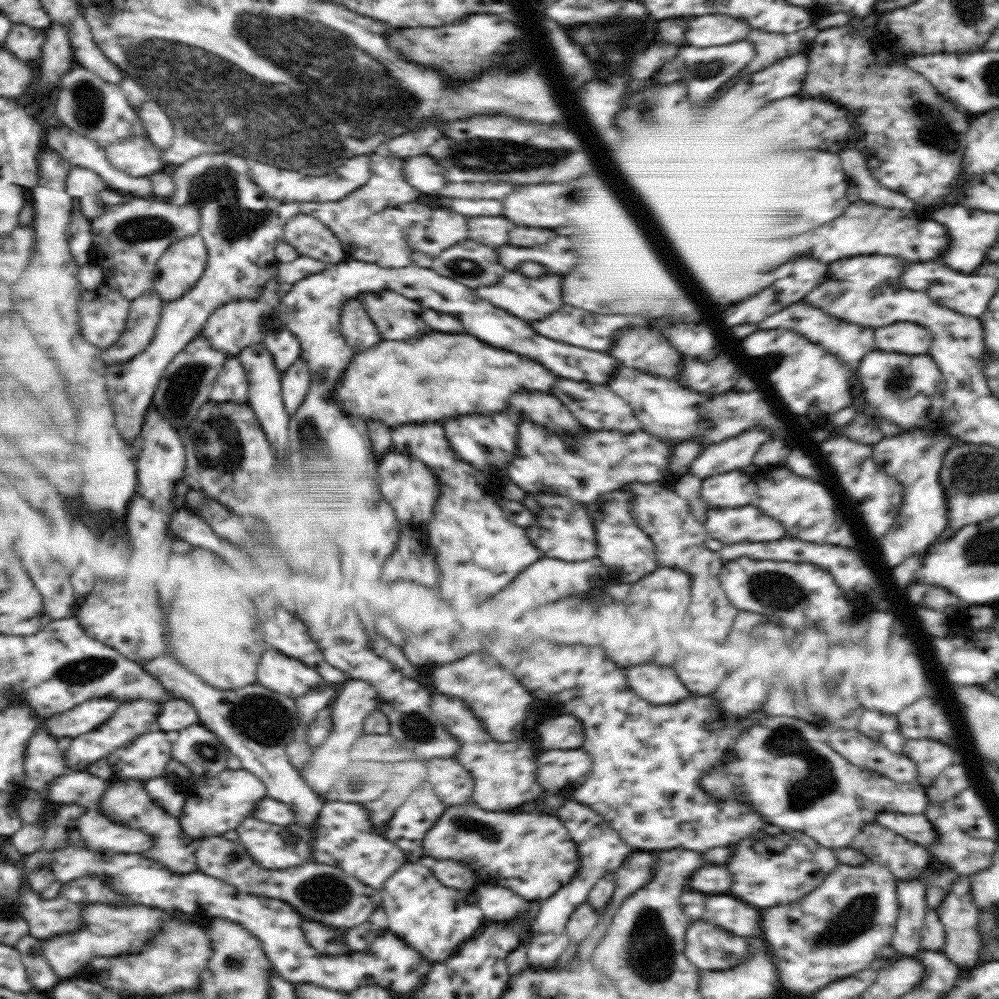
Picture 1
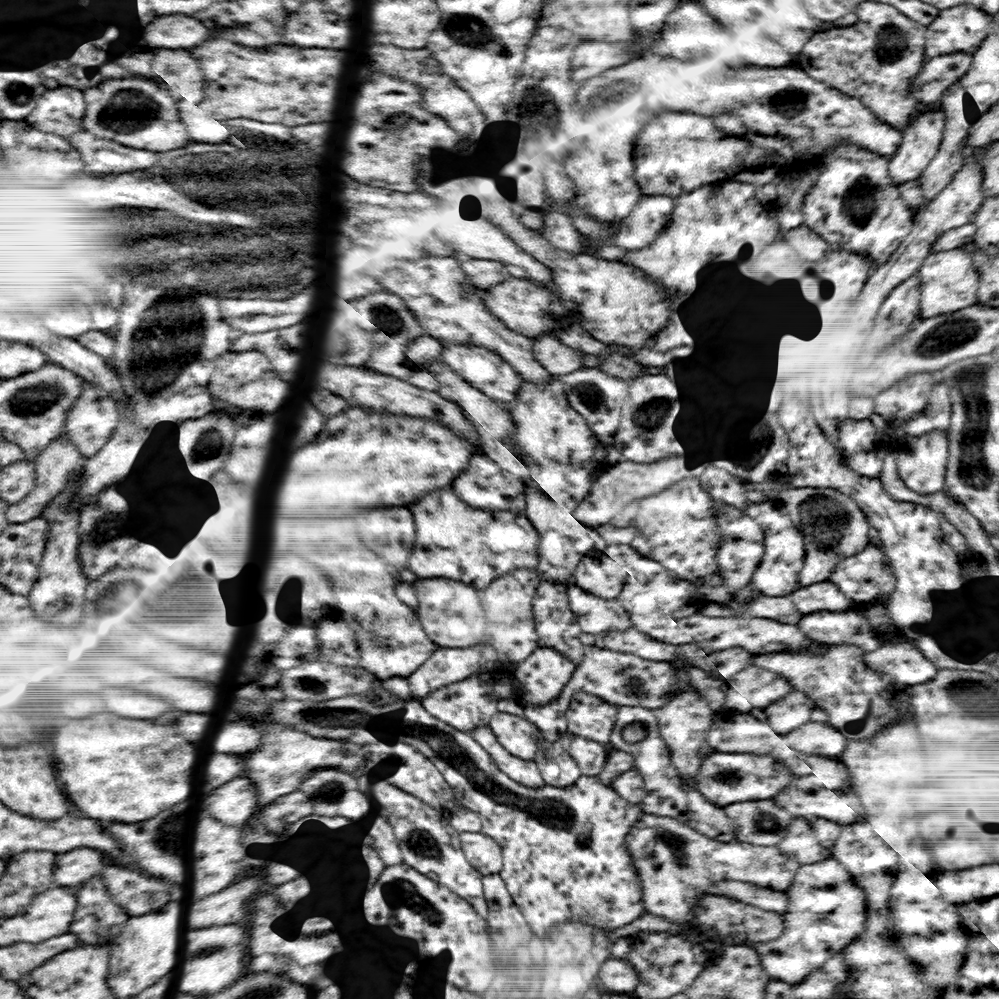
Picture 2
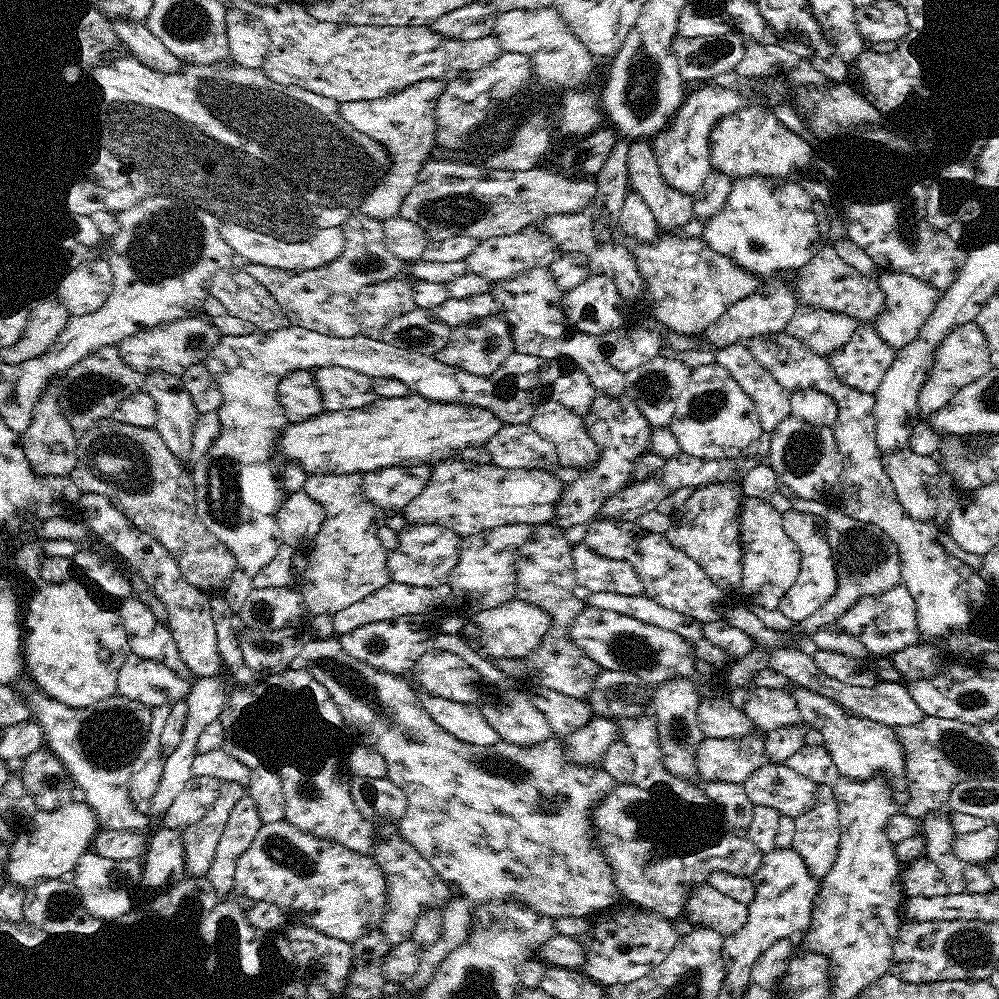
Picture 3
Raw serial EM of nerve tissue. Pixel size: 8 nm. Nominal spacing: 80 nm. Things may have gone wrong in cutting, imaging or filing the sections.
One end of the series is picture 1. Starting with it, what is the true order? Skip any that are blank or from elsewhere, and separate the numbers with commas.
1, 3, 2

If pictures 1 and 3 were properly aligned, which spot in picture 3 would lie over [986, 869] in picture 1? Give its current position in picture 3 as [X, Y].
[804, 928]

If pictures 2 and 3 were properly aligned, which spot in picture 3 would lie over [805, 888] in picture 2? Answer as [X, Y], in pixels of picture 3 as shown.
[763, 877]

